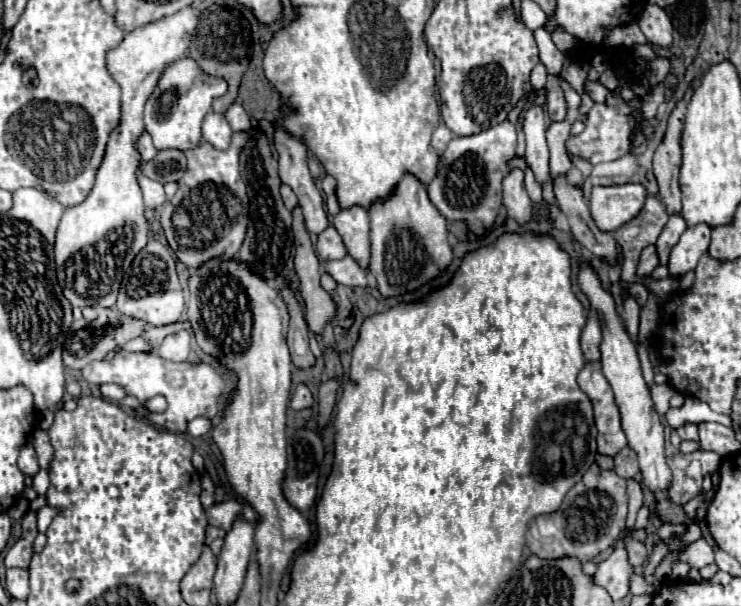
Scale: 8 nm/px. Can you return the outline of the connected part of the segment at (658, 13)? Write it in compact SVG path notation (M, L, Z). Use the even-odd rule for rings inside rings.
M652 4L644 6L638 18L638 26L650 44L662 48L668 48L672 44L672 22L662 8L656 8Z

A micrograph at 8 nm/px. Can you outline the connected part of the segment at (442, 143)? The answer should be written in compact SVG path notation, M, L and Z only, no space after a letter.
M440 122L440 126L438 126L438 128L434 130L434 134L432 134L432 146L438 150L438 154L442 154L450 140L452 140L452 132L446 128L444 122Z

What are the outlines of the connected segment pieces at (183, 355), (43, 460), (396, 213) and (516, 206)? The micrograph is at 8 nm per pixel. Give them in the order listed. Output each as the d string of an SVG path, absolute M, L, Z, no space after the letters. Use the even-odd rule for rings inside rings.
M180 330L172 336L166 336L166 340L162 342L162 346L158 348L158 354L166 360L172 360L172 362L184 362L190 354L190 348L192 348L192 336L190 332L186 330Z
M34 444L34 448L36 448L36 454L38 454L40 468L48 470L50 462L54 460L54 448L52 448L52 444Z
M404 176L388 200L376 202L370 208L370 242L370 272L374 274L378 290L384 298L420 290L430 280L442 276L452 264L446 220L428 200L426 186L414 176Z
M512 170L504 182L504 206L508 212L508 218L516 220L520 226L528 224L532 220L532 202L526 194L524 188L524 172L522 170Z

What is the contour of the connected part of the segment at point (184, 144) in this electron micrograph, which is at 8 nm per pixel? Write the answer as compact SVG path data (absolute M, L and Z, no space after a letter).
M182 58L176 64L168 66L144 108L146 132L152 136L154 146L158 150L176 148L184 152L190 148L196 148L202 140L202 132L200 132L202 120L212 110L212 100L216 96L222 96L226 88L228 84L222 78L204 74L194 60Z

